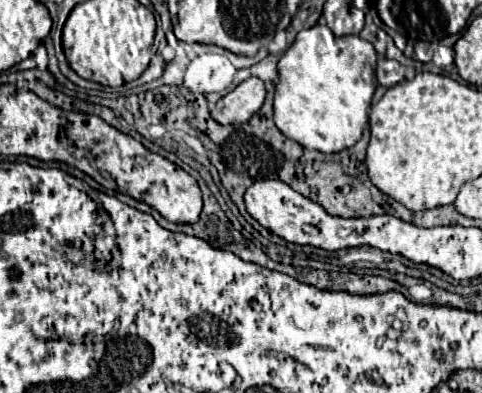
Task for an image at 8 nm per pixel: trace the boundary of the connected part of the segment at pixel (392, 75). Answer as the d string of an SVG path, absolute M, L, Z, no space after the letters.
M381 56L381 58L377 60L377 70L375 70L377 82L379 82L381 86L385 86L385 88L395 86L397 82L403 80L403 76L399 74L399 68L401 68L401 64L399 64L397 60L389 60L389 58Z

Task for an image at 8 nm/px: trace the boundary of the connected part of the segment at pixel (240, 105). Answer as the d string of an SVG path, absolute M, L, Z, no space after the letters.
M247 78L235 90L225 94L211 112L213 120L219 124L241 124L247 122L263 104L265 86L259 78Z

